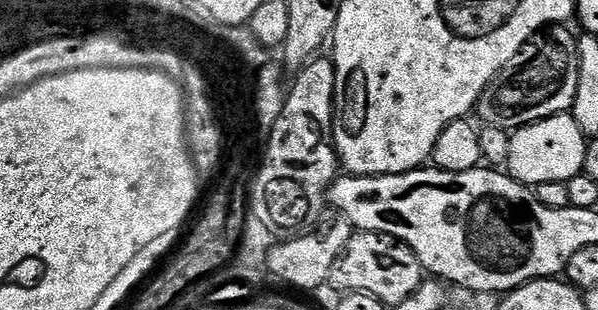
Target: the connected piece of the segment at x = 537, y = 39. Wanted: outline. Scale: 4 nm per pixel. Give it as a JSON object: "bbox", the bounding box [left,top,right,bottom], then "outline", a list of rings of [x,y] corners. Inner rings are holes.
{"bbox":[476,26,579,130],"outline":[[[550,26],[541,29],[540,33],[528,40],[507,62],[505,69],[486,86],[485,92],[477,102],[476,115],[481,115],[480,123],[491,128],[516,130],[536,120],[546,120],[552,116],[568,113],[575,102],[575,86],[579,86],[579,58],[577,57],[576,35],[572,36],[565,26]]]}

